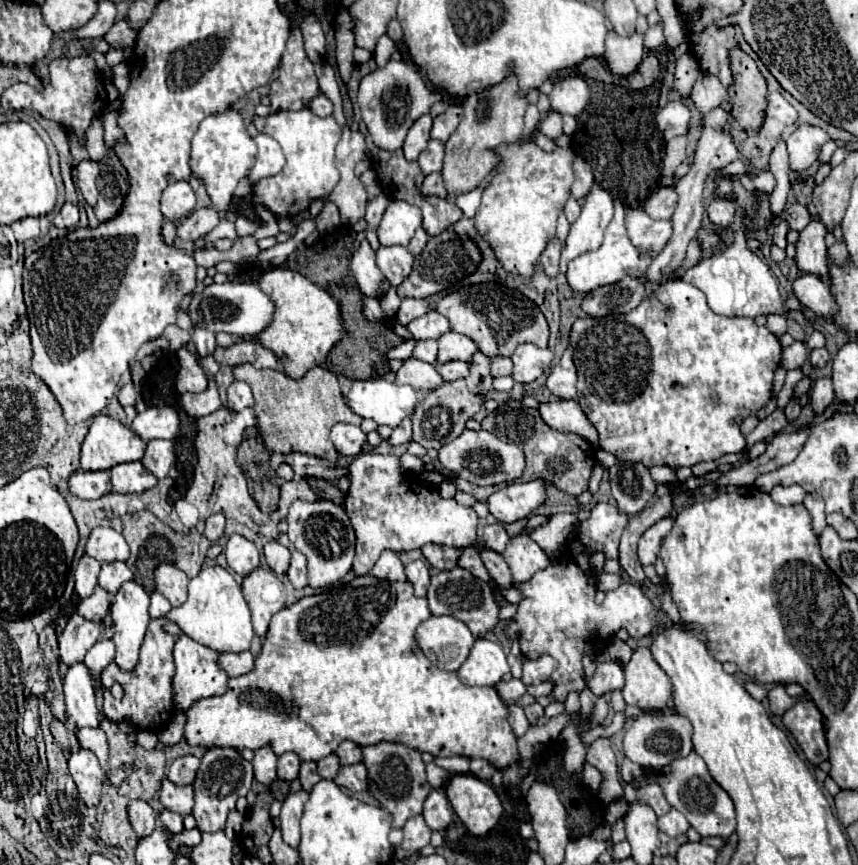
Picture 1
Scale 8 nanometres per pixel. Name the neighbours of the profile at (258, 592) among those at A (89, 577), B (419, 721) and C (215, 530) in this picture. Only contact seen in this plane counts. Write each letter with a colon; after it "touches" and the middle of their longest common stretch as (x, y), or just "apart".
A: apart
B: touches (270, 620)
C: apart

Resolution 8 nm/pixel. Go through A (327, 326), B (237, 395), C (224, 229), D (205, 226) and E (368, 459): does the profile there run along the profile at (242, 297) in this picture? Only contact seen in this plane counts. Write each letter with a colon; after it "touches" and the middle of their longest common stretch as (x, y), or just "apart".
A: touches (273, 307)
B: apart
C: apart
D: apart
E: apart

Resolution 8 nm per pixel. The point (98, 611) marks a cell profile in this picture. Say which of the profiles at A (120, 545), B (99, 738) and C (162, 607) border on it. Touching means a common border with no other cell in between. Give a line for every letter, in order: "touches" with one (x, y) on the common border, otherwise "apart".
A: apart
B: apart
C: apart

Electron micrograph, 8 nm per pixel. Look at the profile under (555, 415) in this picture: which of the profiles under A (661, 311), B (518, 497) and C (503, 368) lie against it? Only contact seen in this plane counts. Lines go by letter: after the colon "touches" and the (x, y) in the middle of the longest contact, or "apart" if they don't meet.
A: touches (589, 422)
B: apart
C: apart

